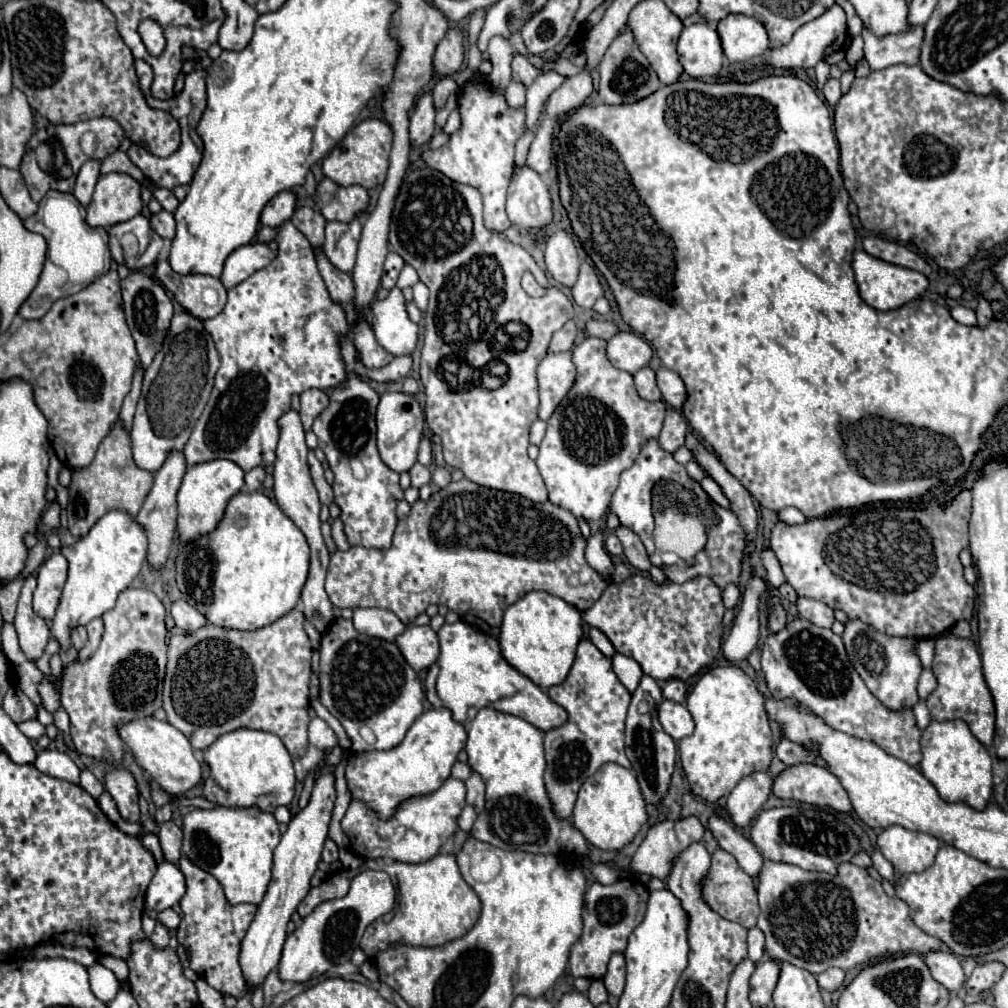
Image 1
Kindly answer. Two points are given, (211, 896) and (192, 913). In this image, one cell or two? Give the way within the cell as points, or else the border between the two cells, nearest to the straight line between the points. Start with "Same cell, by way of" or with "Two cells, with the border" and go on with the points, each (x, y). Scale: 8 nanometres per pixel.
Same cell, by way of (216, 910), (203, 919)

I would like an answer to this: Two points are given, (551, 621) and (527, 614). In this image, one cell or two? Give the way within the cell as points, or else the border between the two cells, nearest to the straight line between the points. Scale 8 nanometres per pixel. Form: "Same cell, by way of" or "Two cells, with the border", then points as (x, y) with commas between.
Same cell, by way of (542, 621)

